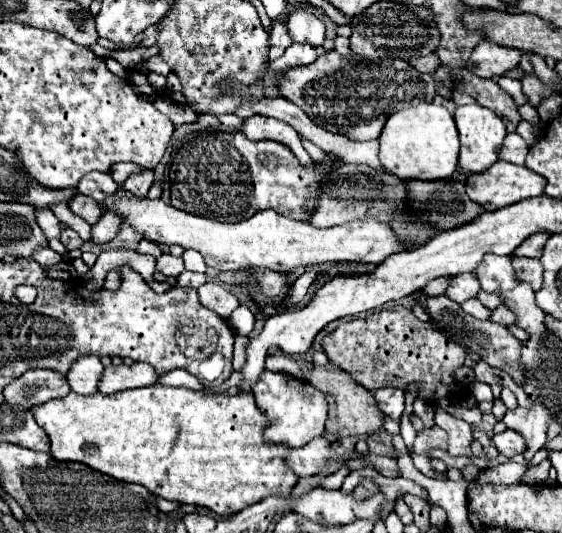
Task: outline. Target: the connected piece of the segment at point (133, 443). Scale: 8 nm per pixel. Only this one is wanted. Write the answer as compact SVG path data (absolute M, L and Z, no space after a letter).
M153 384L111 396L103 396L99 392L81 396L71 392L61 400L49 400L35 406L31 412L51 438L51 456L55 460L83 462L111 478L141 484L165 500L205 506L219 516L241 512L267 496L289 496L299 482L299 476L287 468L289 446L267 444L263 440L267 418L259 412L253 392L239 392L231 396Z

